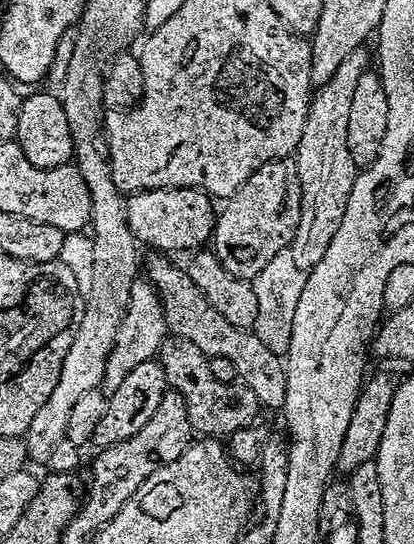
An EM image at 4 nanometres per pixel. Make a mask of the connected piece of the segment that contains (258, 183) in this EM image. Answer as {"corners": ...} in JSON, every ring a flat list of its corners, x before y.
{"corners":[[279,159,261,165,223,205,226,206,223,209,221,206,214,225,212,251,220,259,224,271,253,279,294,242,302,206,297,164,290,159]]}

